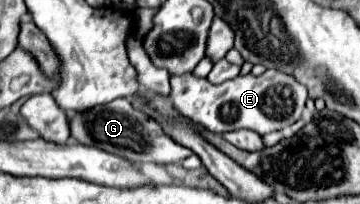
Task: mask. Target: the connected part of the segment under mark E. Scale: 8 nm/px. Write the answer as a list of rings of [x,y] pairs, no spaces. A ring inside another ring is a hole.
[[[265,70],[261,76],[237,76],[217,86],[209,84],[207,78],[195,78],[189,74],[171,78],[169,98],[183,116],[189,116],[189,120],[213,134],[247,128],[263,136],[275,130],[283,130],[301,118],[307,102],[307,88],[293,80],[293,76],[285,76],[283,72],[273,70]]]

